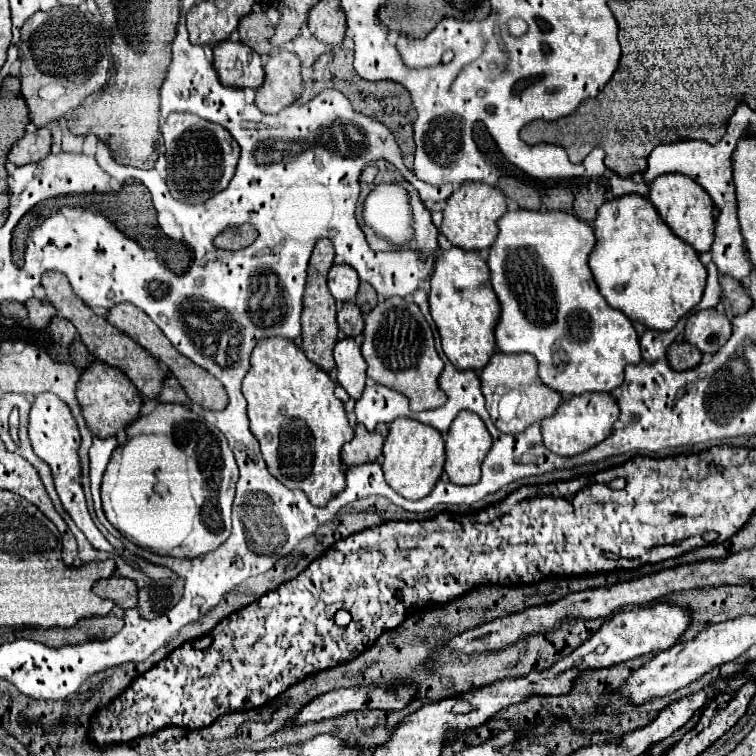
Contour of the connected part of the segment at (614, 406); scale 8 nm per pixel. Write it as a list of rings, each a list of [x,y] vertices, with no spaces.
[[[584,393],[578,397],[570,397],[554,411],[552,417],[542,421],[544,445],[556,455],[578,455],[604,441],[612,433],[612,425],[618,419],[618,415],[618,403],[610,393]]]

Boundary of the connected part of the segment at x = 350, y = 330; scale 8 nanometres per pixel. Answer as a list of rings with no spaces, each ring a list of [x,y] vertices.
[[[342,303],[342,307],[338,309],[338,327],[346,337],[358,337],[362,333],[364,319],[356,303]]]

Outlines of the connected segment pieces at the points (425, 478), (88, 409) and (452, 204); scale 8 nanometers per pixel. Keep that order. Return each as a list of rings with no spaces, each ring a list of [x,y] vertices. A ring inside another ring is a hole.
[[[400,417],[390,425],[382,457],[382,471],[386,483],[406,499],[422,499],[432,491],[432,487],[442,475],[444,439],[434,427],[408,417]]]
[[[92,361],[76,387],[76,397],[78,403],[82,407],[82,415],[86,419],[86,425],[90,429],[90,433],[94,437],[110,437],[116,435],[118,429],[128,427],[128,423],[132,423],[132,419],[136,419],[140,415],[140,407],[142,407],[142,399],[138,389],[132,385],[132,381],[116,367],[110,367],[102,361]]]
[[[470,181],[462,183],[446,201],[444,221],[440,231],[448,237],[448,241],[462,249],[486,249],[496,239],[498,227],[496,221],[506,213],[506,197],[498,187]]]

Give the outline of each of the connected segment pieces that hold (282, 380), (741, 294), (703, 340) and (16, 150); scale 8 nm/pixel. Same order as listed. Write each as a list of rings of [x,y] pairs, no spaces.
[[[266,337],[254,347],[250,355],[250,369],[242,381],[242,393],[248,401],[250,431],[260,443],[262,457],[268,465],[268,471],[288,489],[302,489],[310,503],[322,507],[336,493],[344,489],[344,467],[340,461],[340,449],[354,435],[354,429],[348,423],[344,405],[334,395],[334,381],[314,365],[292,339],[286,337]]]
[[[722,275],[718,281],[720,281],[720,287],[722,287],[720,303],[724,305],[728,317],[742,315],[752,307],[752,299],[750,299],[748,291],[742,287],[740,281],[732,279],[730,275]]]
[[[716,309],[696,311],[686,321],[684,341],[710,357],[728,341],[730,331],[730,321],[724,313],[718,313]]]
[[[46,127],[38,129],[36,133],[26,133],[8,153],[8,159],[14,165],[26,165],[32,161],[40,161],[44,159],[44,155],[50,153],[50,143],[52,143],[52,135]]]

